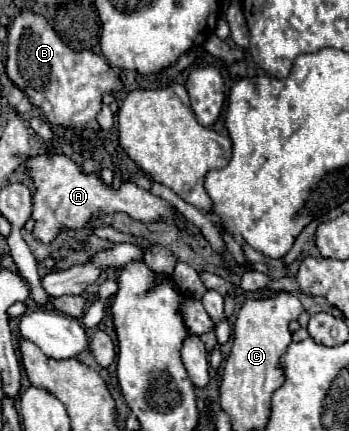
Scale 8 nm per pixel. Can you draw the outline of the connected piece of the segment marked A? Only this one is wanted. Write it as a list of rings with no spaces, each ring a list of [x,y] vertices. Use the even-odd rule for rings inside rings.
[[[65,154],[59,156],[35,156],[27,160],[27,166],[33,176],[35,194],[33,194],[33,218],[35,228],[33,234],[41,242],[53,242],[61,228],[83,228],[91,218],[97,214],[111,214],[111,212],[125,212],[131,218],[149,224],[163,218],[175,218],[177,210],[167,200],[153,196],[149,190],[141,190],[131,182],[121,184],[119,192],[111,186],[105,186],[101,178],[95,174],[83,174],[81,168]]]

